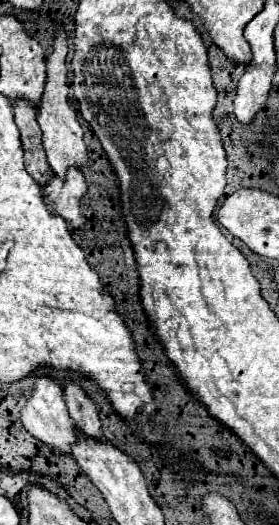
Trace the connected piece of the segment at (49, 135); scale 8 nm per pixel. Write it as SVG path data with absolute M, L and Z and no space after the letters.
M56 23L56 37L52 43L52 53L46 57L46 71L48 71L48 79L44 85L44 95L42 101L38 105L38 125L42 129L42 145L46 149L48 155L48 163L52 167L52 171L60 177L64 177L64 173L70 167L82 167L88 159L86 155L86 145L82 141L82 127L78 123L78 115L76 111L70 107L68 103L68 87L66 87L66 31L62 29L60 23Z

